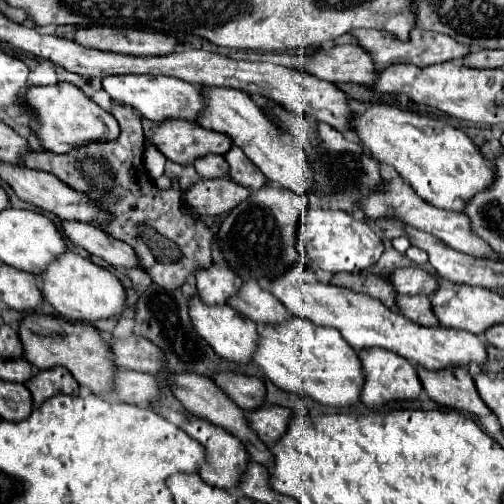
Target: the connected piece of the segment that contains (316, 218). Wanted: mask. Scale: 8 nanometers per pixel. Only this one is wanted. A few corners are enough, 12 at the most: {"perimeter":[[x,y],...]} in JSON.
{"perimeter":[[306,210],[306,260],[330,274],[362,272],[384,244],[368,222]]}

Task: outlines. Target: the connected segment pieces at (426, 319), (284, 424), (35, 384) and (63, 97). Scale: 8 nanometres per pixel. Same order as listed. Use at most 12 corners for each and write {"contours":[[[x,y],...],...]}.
{"contours":[[[398,296],[406,318],[422,326],[440,326],[426,296]],[[262,406],[250,426],[270,446],[288,432],[296,412]],[[66,368],[36,372],[26,382],[34,406],[58,394],[78,394]],[[70,82],[30,86],[50,152],[114,140],[116,118]]]}

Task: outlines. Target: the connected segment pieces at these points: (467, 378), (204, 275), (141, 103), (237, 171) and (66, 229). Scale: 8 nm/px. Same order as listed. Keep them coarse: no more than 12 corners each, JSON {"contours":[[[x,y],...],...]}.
{"contours":[[[468,368],[422,372],[436,404],[478,418],[492,414]],[[226,264],[196,272],[200,300],[226,304],[242,280]],[[112,74],[104,90],[142,118],[196,120],[200,88],[174,76]],[[238,146],[226,152],[230,178],[260,188],[266,178]],[[62,222],[74,244],[116,268],[140,268],[130,244],[82,222]]]}

